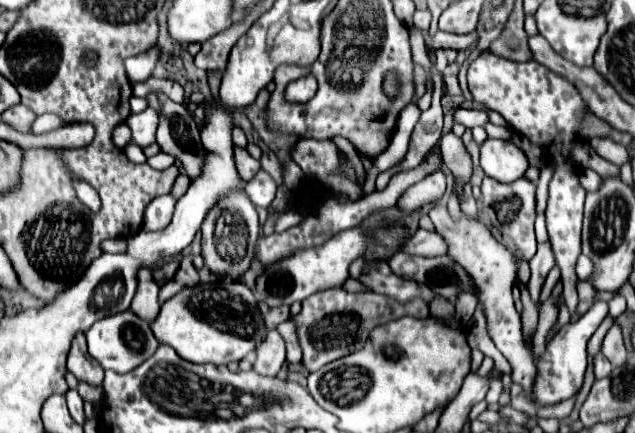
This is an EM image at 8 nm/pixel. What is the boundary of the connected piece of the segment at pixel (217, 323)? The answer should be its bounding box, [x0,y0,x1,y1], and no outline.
[151,280,265,366]

